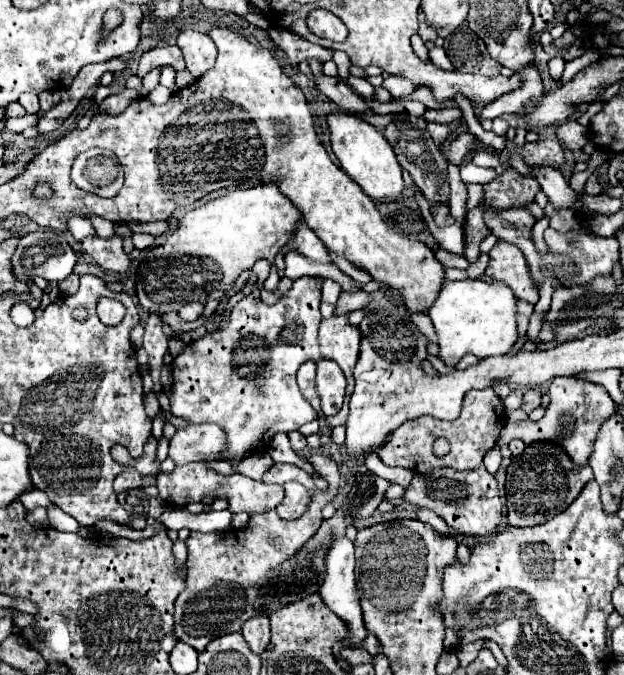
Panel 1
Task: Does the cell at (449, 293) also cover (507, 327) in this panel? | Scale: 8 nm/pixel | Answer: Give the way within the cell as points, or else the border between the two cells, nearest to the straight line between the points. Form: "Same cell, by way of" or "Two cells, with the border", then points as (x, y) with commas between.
Same cell, by way of (478, 306)

